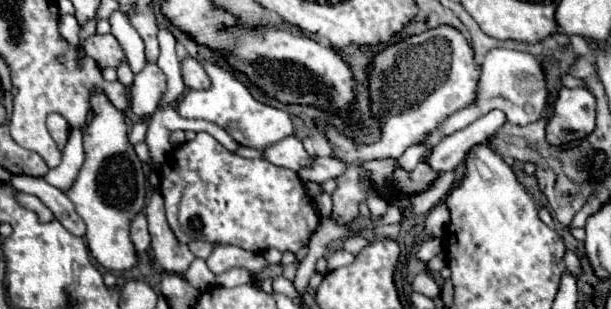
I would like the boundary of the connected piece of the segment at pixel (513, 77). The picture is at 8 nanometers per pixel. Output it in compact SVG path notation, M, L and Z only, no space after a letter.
M493 48L485 54L483 64L481 64L481 78L479 78L479 86L477 86L475 104L471 104L471 106L455 112L453 116L449 116L435 132L431 132L427 136L427 140L423 144L415 144L415 146L407 148L407 152L399 160L371 160L371 162L363 162L363 166L371 172L371 178L375 182L377 192L383 194L383 192L387 192L387 188L391 184L391 174L393 174L395 166L401 166L405 170L413 170L415 164L419 162L421 154L427 152L429 148L433 148L435 144L439 144L439 140L443 136L449 136L451 132L457 132L457 130L465 128L467 124L475 122L479 116L487 114L489 110L499 108L507 114L507 120L511 124L527 126L527 124L543 118L545 106L547 106L547 86L545 86L545 74L541 70L539 60L529 52L519 52L519 50L509 50L509 48Z

